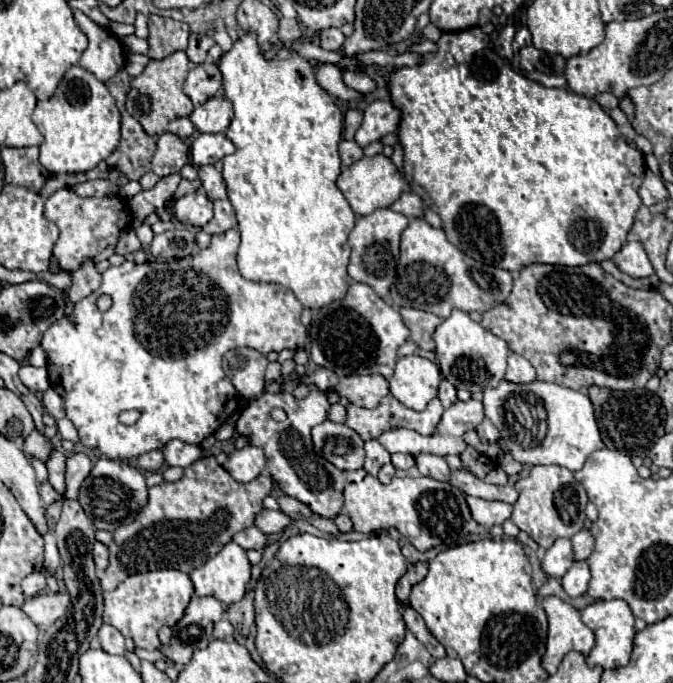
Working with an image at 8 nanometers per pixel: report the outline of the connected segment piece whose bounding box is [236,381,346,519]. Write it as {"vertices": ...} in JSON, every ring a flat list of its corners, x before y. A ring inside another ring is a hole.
{"vertices":[[286,381,282,383,280,393,264,391,260,397,248,401,248,405,242,409,242,415,236,421,236,431,238,435,246,437,250,445,256,445,266,453,266,465,270,469,270,475,286,495,308,505,312,513,334,519,344,503,342,491,346,477,344,471,336,469,330,461,316,455,310,437,312,427,328,419,328,411,330,411,328,393,320,391,316,385,308,385,310,393,304,399,296,399,294,397,296,385,298,381],[276,407,284,409,286,413,284,421,272,419,272,409]]}

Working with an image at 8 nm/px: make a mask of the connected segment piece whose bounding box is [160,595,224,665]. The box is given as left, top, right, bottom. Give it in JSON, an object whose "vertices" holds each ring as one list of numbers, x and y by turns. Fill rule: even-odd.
{"vertices":[[192,597,184,617,174,625,168,645,160,645,160,653,174,665,186,665,194,649,204,649,212,641,212,627,220,621,224,609,218,599]]}

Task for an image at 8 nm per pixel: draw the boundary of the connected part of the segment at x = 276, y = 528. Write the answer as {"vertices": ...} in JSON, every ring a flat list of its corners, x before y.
{"vertices":[[262,509,256,517,254,517,254,525,262,531,262,533,280,533,286,525,290,525,290,519,282,513,282,511,268,511]]}

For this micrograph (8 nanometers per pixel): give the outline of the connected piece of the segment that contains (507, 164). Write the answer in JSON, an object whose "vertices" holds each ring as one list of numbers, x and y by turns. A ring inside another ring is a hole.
{"vertices":[[472,27,458,33,442,33,438,39,436,53,424,53,422,61,416,67,400,67,390,75,388,89,394,107,400,109,400,125,398,125,398,141,404,151,404,171,406,181,416,187,416,193,424,205,436,211,442,219,442,229,452,245,456,245,462,253,472,257,472,249,486,265,506,269,510,273,520,271,524,265,530,263,550,263,550,265,586,265,586,263,600,263,604,259,612,259,616,251,626,243,626,235,634,223,634,215,642,205,638,197,638,187,644,179,644,155,628,143,622,135,618,125,610,119,610,115,594,101,584,95,576,95,568,89,544,87,536,81,526,79,524,75,516,73,504,57,500,57,494,49,492,39,480,29]]}

